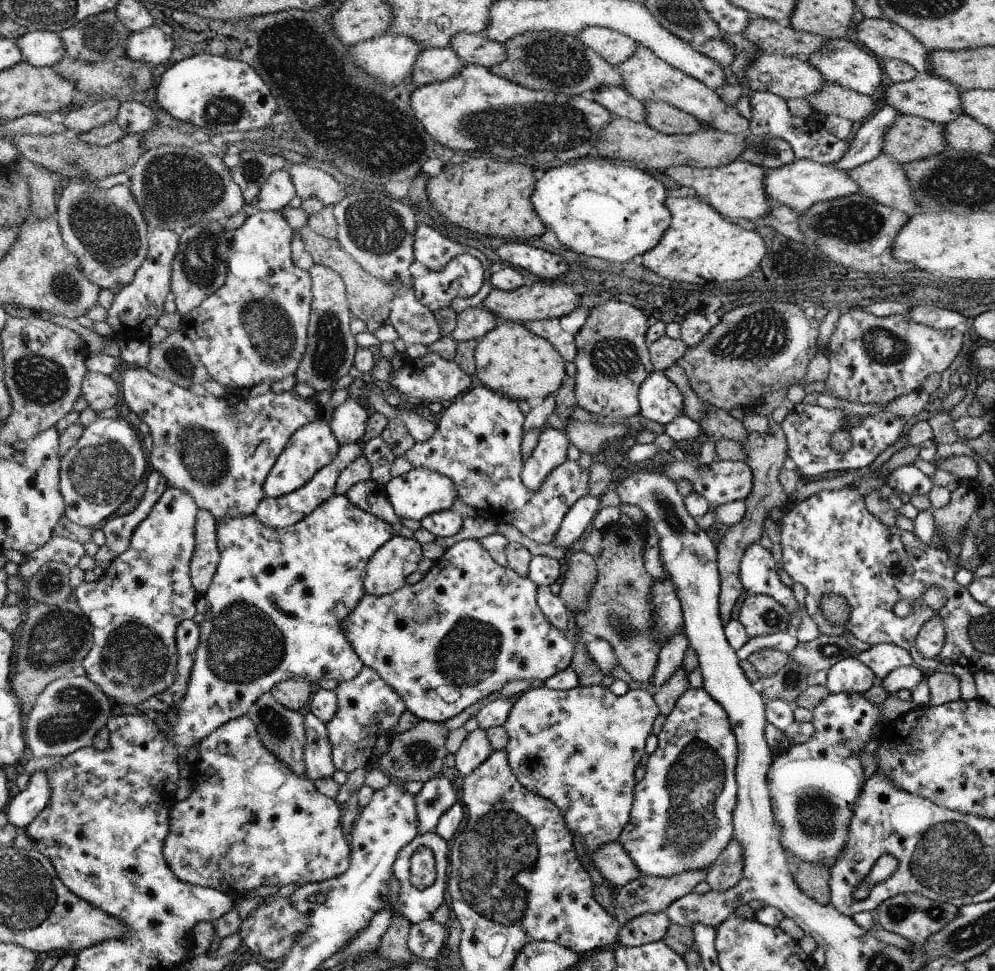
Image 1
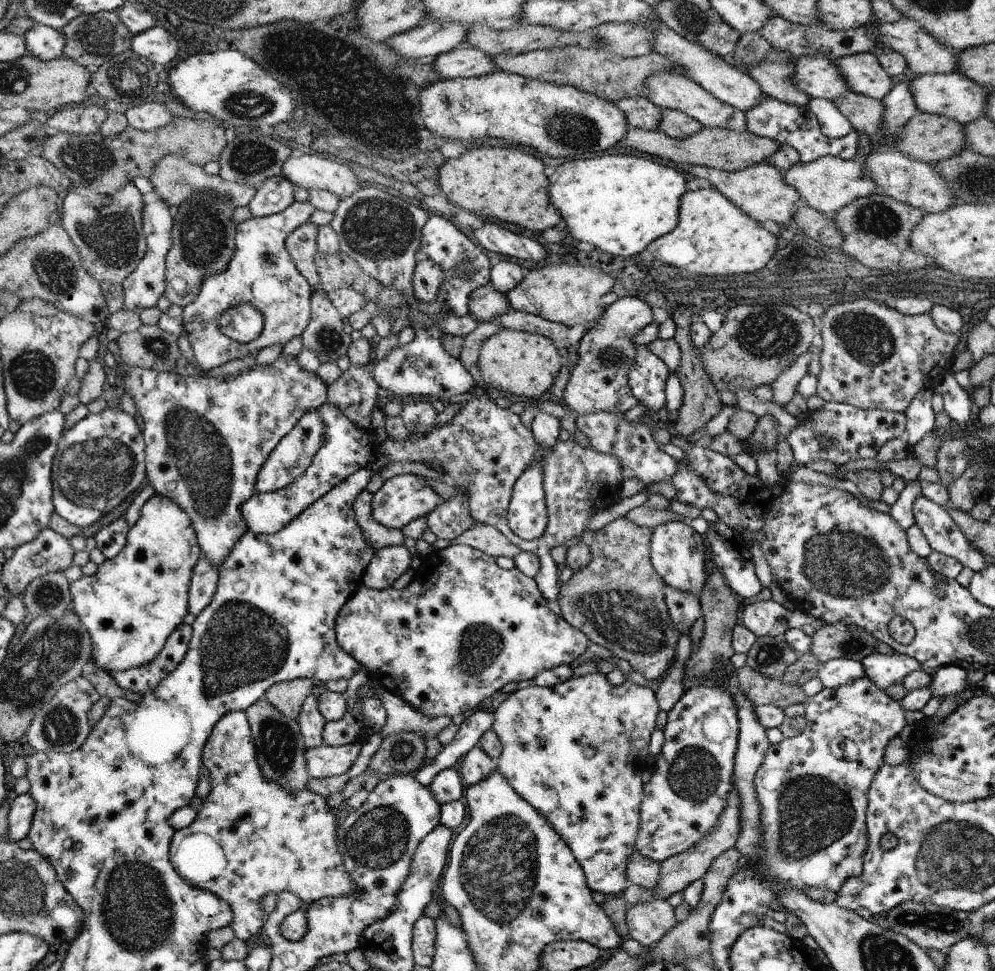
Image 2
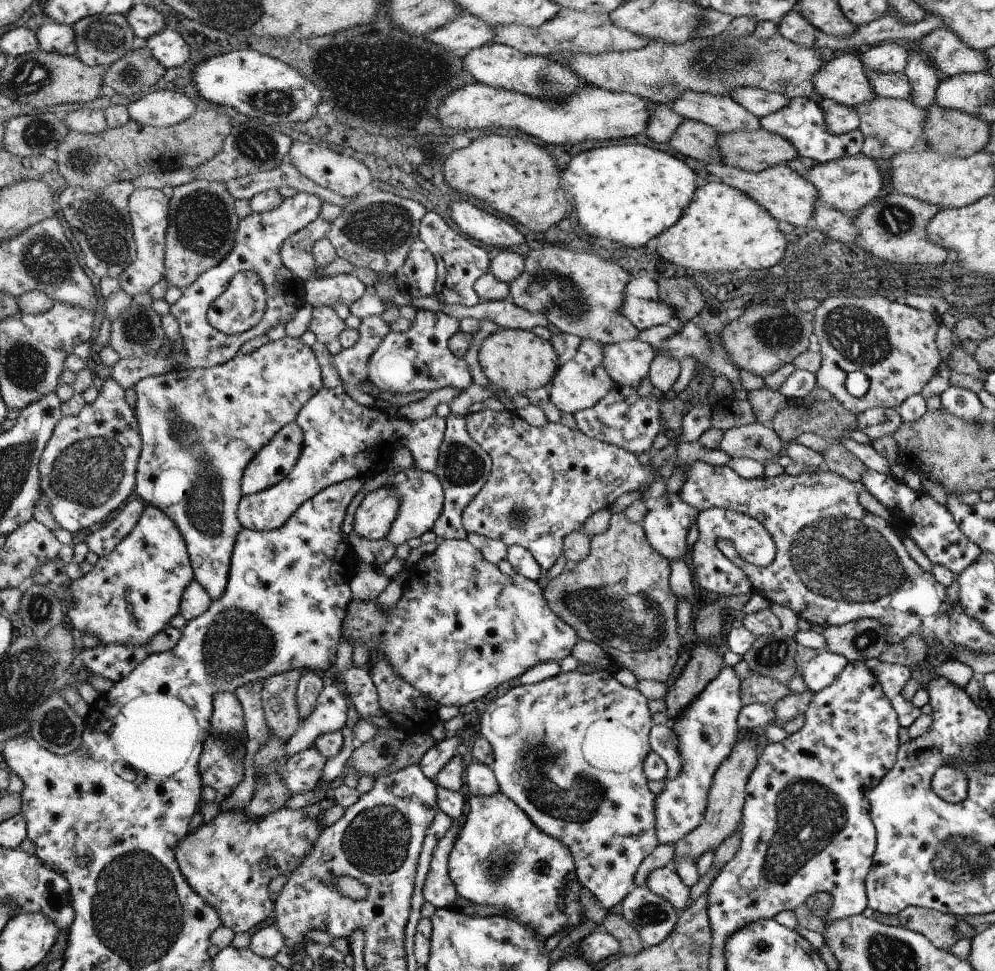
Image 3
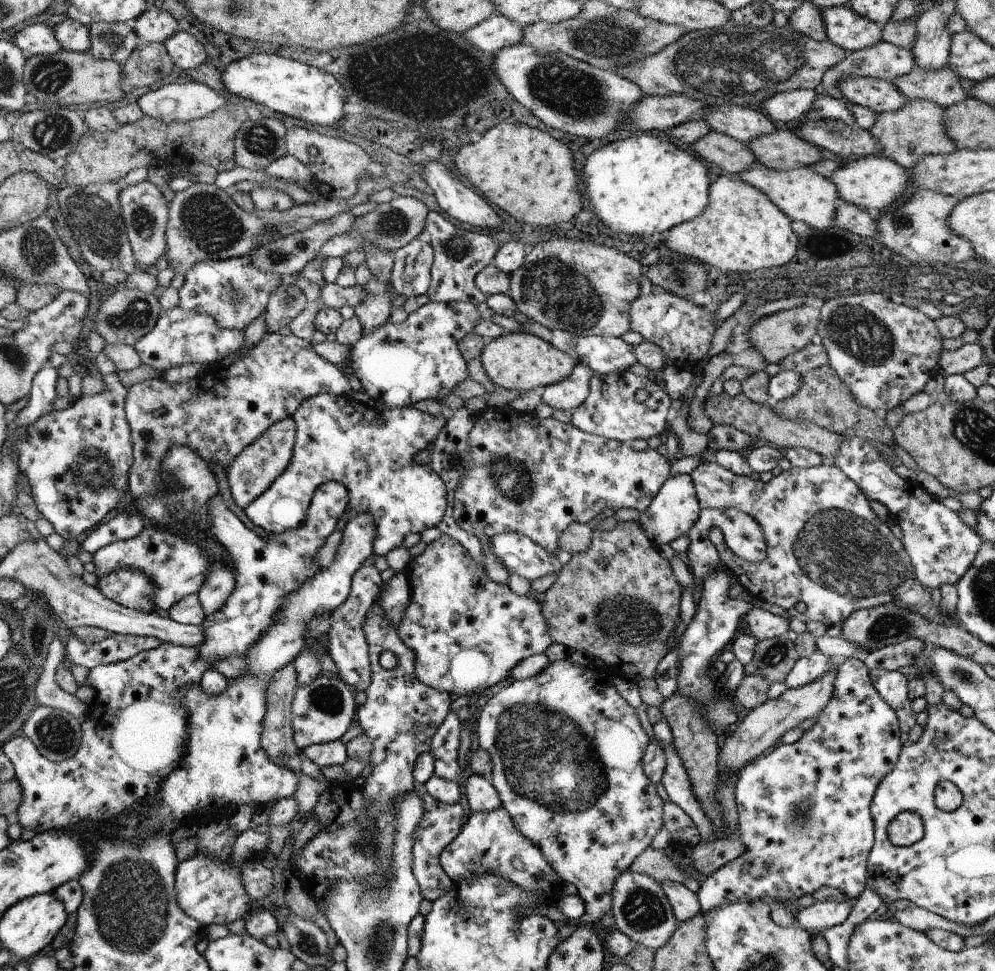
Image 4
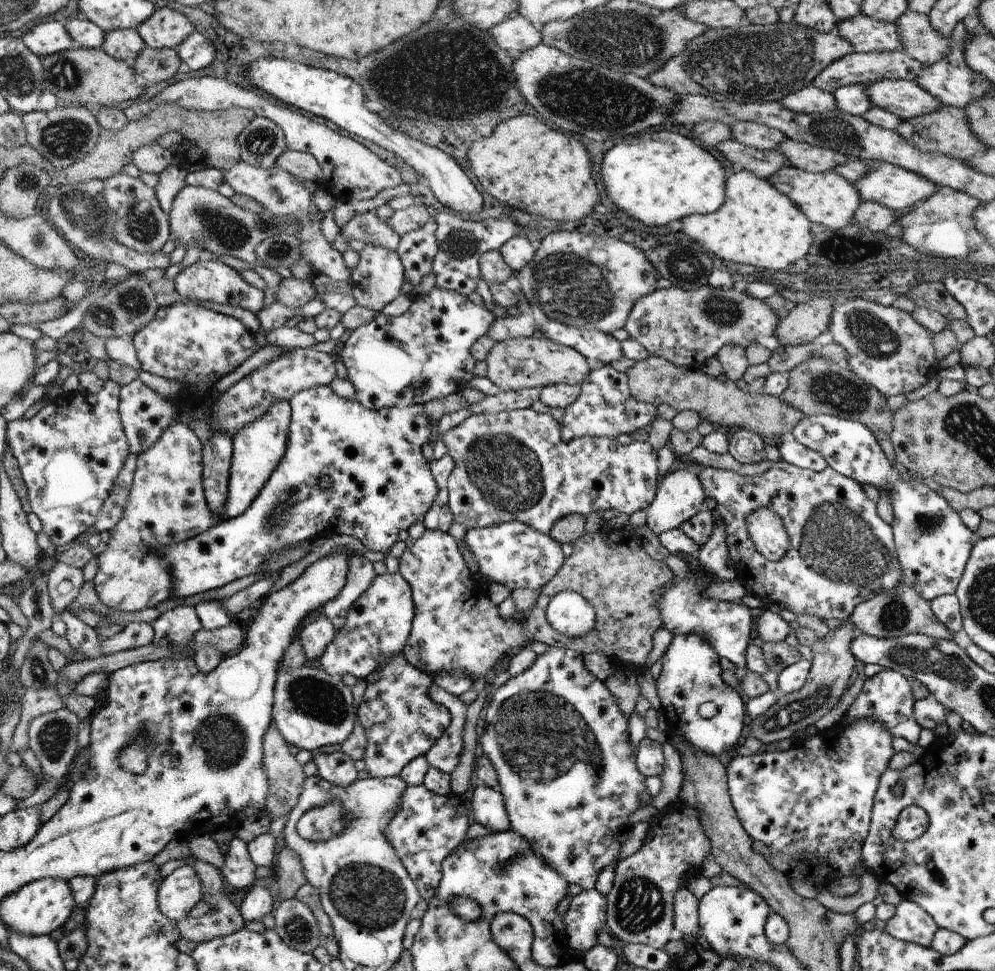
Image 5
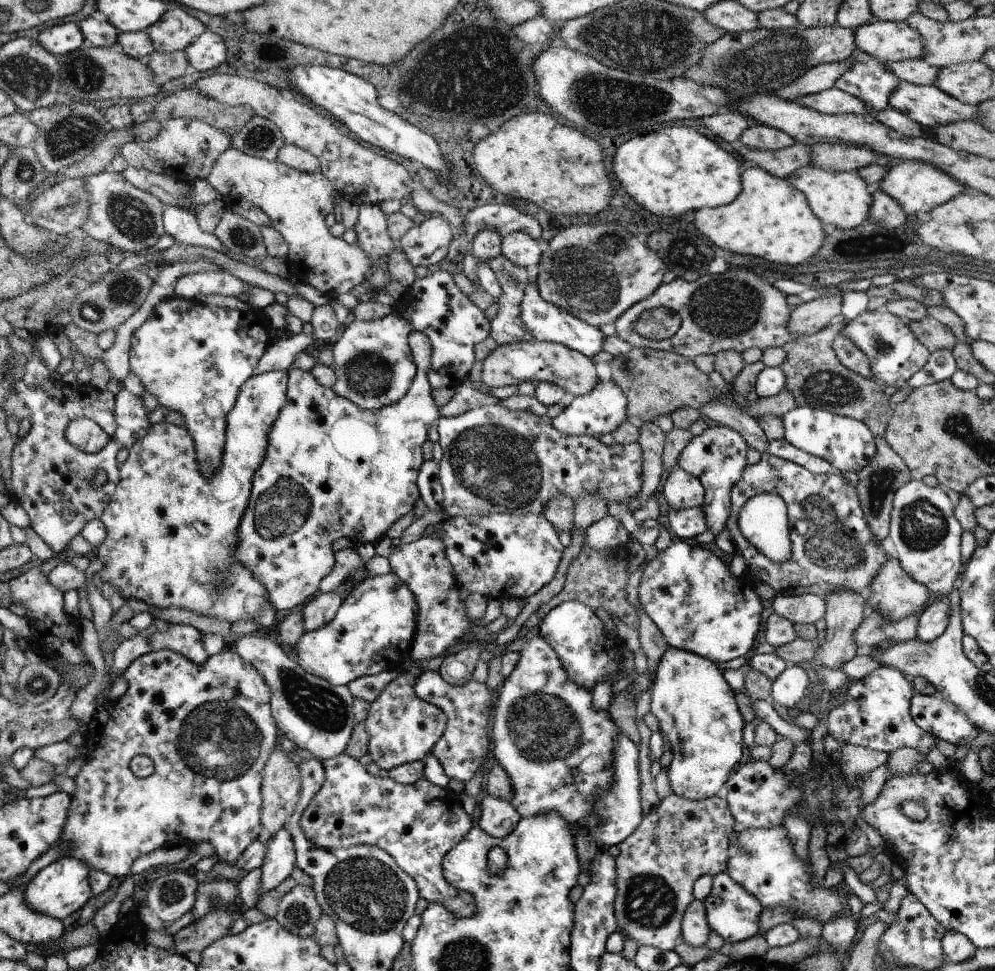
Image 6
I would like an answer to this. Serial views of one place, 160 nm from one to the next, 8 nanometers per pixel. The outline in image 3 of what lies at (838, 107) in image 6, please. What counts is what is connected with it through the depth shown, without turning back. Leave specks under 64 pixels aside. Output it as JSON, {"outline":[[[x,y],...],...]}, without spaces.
{"outline":[[[749,86],[736,87],[729,92],[729,96],[759,119],[780,110],[789,101],[783,94]]]}

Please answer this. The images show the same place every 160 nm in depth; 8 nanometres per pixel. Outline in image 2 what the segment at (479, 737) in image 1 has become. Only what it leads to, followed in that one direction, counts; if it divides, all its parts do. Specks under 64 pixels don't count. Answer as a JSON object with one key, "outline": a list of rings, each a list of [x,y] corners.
{"outline":[[[478,744],[474,745],[462,757],[460,764],[460,773],[462,774],[463,785],[468,788],[480,779],[486,778],[494,769],[497,768],[498,762],[490,758],[489,754]]]}

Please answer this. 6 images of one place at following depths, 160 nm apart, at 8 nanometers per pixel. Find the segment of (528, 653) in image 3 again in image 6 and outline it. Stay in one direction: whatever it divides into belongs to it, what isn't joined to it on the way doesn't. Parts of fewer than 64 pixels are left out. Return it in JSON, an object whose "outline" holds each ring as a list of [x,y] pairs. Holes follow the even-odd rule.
{"outline":[[[422,535],[419,540],[393,547],[389,556],[391,572],[411,587],[419,605],[418,632],[411,646],[411,659],[416,662],[432,660],[450,653],[450,648],[461,644],[462,649],[494,647],[495,637],[486,625],[478,625],[467,613],[465,602],[460,600],[461,588],[457,585],[455,568],[445,555],[445,544],[438,535]],[[474,634],[472,640],[467,640]]]}

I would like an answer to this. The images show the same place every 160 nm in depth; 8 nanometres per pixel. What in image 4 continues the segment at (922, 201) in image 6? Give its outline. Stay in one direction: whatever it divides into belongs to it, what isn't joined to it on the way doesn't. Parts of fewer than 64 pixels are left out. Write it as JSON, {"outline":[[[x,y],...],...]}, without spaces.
{"outline":[[[880,154],[850,159],[843,163],[844,165],[829,176],[829,180],[835,184],[840,200],[867,212],[878,213],[882,208],[890,207],[890,204],[906,190],[908,182],[912,182],[907,169]]]}

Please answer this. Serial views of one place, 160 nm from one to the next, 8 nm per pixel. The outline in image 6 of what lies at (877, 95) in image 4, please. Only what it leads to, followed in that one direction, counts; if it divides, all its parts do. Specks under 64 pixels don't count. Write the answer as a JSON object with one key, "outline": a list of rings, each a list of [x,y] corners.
{"outline":[[[900,81],[888,97],[888,104],[907,114],[924,128],[974,119],[977,120],[977,105],[969,105],[952,98],[934,85],[915,85]]]}

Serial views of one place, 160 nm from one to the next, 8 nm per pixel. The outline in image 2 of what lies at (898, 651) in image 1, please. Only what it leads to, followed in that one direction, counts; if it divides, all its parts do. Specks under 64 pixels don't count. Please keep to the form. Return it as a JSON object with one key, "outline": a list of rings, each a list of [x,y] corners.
{"outline":[[[874,651],[865,656],[861,663],[866,677],[883,691],[893,684],[902,683],[902,679],[907,674],[921,668],[915,658],[896,652],[881,654]]]}

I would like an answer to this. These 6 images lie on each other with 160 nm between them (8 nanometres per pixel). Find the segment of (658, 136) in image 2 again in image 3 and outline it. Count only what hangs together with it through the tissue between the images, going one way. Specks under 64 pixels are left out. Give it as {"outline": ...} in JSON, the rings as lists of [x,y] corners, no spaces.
{"outline":[[[762,127],[753,131],[737,130],[734,133],[719,133],[718,146],[721,162],[743,171],[760,172],[780,163],[787,164],[798,155],[795,146],[788,142],[788,139],[768,132]]]}

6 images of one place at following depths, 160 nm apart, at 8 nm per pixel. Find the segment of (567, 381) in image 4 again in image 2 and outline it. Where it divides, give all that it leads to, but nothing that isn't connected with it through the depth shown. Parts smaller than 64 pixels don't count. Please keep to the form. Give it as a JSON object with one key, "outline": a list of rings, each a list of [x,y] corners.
{"outline":[[[623,297],[608,305],[597,323],[585,331],[578,342],[578,362],[570,372],[561,402],[579,415],[599,412],[624,415],[639,402],[628,384],[628,373],[636,360],[637,344],[633,337],[654,322],[651,308],[637,297]]]}

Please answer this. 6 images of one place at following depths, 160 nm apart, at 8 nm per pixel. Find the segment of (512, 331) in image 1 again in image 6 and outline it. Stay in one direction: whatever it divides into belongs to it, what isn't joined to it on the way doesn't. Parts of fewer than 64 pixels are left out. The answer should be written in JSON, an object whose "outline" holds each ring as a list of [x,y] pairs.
{"outline":[[[532,339],[498,345],[483,360],[481,381],[492,389],[499,386],[512,386],[512,384],[518,386],[523,382],[554,383],[577,397],[590,392],[598,382],[598,378],[592,359],[581,352],[568,348],[562,343]]]}

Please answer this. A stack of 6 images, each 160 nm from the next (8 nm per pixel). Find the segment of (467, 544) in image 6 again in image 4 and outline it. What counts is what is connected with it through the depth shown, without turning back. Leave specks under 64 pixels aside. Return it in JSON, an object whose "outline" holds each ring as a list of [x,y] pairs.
{"outline":[[[500,533],[490,540],[493,553],[502,561],[508,574],[514,573],[532,582],[562,568],[556,553],[545,551],[527,536]]]}

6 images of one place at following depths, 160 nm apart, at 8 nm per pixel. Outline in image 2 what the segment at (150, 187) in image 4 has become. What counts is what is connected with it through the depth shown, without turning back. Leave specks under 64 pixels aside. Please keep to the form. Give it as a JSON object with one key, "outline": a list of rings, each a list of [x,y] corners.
{"outline":[[[152,195],[145,199],[147,201],[143,210],[143,231],[147,240],[147,251],[135,272],[130,274],[127,280],[121,284],[124,291],[122,309],[133,312],[138,316],[145,308],[156,306],[158,298],[164,294],[164,286],[167,286],[167,280],[164,280],[164,272],[167,272],[164,260],[167,260],[166,254],[170,252],[173,245],[172,230],[175,226],[175,224],[172,224],[170,208],[163,200]]]}

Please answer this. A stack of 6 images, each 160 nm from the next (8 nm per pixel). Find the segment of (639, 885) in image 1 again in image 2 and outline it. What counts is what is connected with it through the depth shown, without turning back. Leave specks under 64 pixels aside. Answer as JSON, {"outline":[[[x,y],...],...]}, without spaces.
{"outline":[[[734,788],[728,795],[726,808],[720,815],[719,821],[716,823],[716,826],[713,827],[712,832],[702,838],[700,842],[697,842],[691,849],[674,855],[659,864],[659,877],[657,878],[656,886],[653,890],[638,885],[628,884],[622,894],[620,894],[628,903],[628,906],[637,905],[638,903],[644,903],[650,900],[666,901],[673,894],[682,893],[688,885],[691,885],[698,879],[702,879],[716,858],[736,844],[740,832],[739,804],[740,799]]]}

